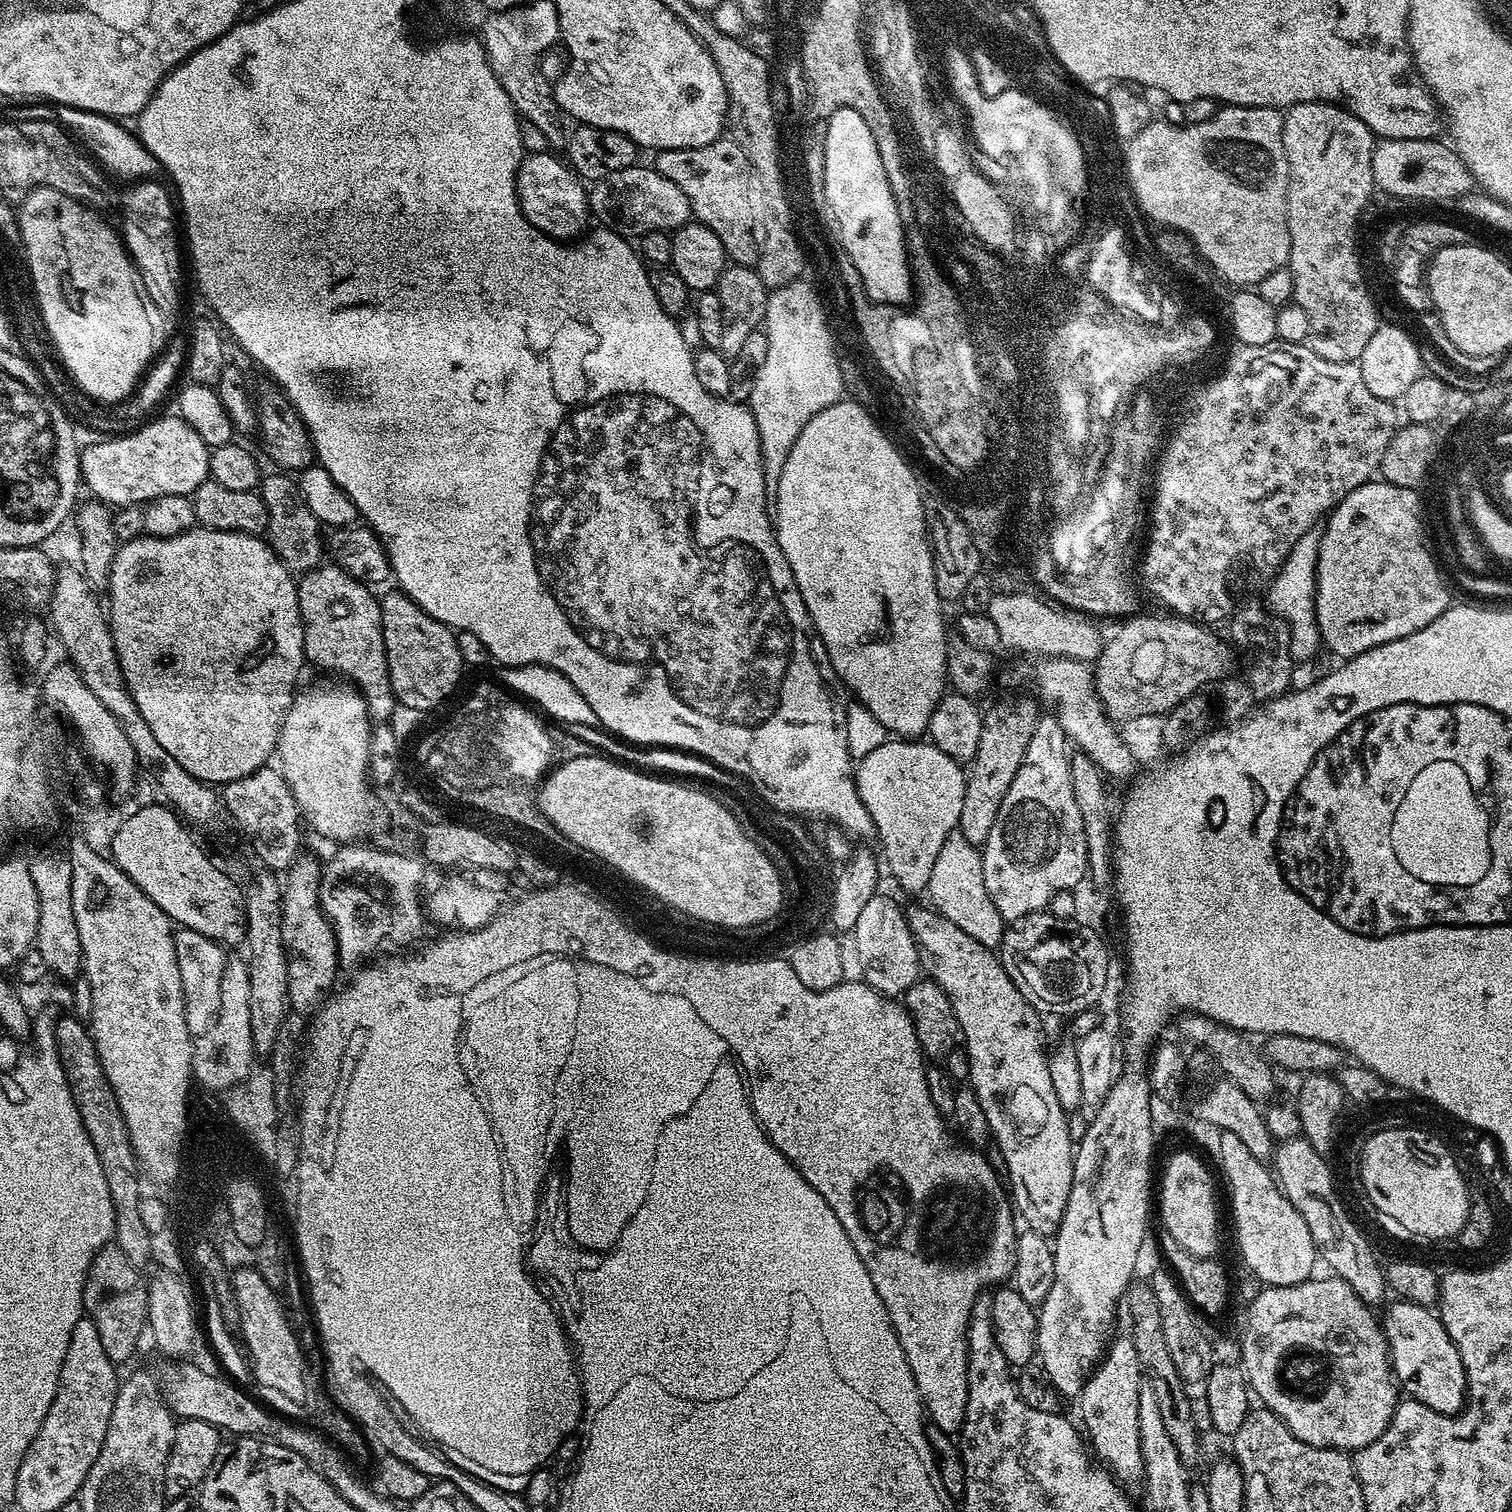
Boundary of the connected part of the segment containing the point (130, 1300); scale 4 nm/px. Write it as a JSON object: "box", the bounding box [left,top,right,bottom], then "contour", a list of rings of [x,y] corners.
{"box":[84,1246,148,1366],"contour":[[[117,1246],[101,1249],[94,1258],[84,1283],[84,1307],[87,1319],[94,1322],[102,1338],[102,1350],[113,1364],[123,1366],[136,1352],[140,1335],[145,1335],[148,1323],[148,1286],[141,1269],[135,1268],[130,1259]]]}

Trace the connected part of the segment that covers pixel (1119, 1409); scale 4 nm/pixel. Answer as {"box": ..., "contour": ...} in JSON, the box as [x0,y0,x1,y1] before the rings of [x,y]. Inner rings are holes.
{"box":[1078,1335,1144,1486],"contour":[[[1131,1335],[1119,1336],[1109,1343],[1103,1360],[1080,1391],[1078,1403],[1080,1416],[1084,1419],[1082,1428],[1090,1441],[1091,1451],[1121,1484],[1131,1486],[1139,1485],[1144,1478],[1142,1442],[1138,1434],[1138,1390],[1142,1383],[1142,1369]]]}

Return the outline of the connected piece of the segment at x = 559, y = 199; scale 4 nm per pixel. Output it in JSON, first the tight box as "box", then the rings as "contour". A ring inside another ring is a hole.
{"box":[516,150,589,242],"contour":[[[548,150],[527,153],[516,175],[516,193],[522,214],[535,228],[554,240],[572,242],[589,227],[589,189],[585,181],[556,156],[559,155]]]}

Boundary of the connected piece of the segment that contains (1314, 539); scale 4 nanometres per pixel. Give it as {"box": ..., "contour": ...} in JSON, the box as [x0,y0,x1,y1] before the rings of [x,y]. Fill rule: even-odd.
{"box":[1267,530,1322,661],"contour":[[[1313,530],[1302,534],[1298,542],[1294,542],[1294,550],[1286,558],[1286,562],[1275,576],[1271,577],[1272,589],[1268,592],[1267,603],[1288,624],[1290,632],[1289,650],[1293,661],[1308,660],[1316,651],[1321,651],[1322,641],[1316,617],[1316,563],[1320,549],[1320,532]]]}

